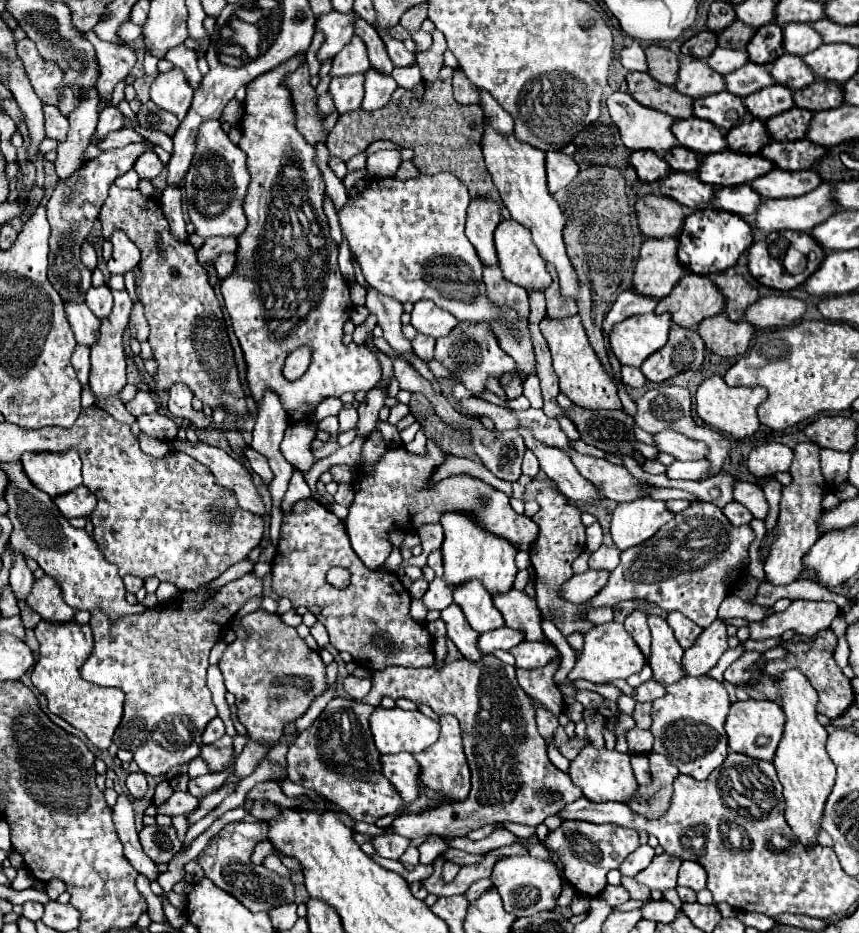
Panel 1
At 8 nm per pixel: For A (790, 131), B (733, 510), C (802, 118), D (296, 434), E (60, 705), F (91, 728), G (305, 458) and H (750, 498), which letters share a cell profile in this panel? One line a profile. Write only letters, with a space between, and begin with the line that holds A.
A C
B
D G
E F
H

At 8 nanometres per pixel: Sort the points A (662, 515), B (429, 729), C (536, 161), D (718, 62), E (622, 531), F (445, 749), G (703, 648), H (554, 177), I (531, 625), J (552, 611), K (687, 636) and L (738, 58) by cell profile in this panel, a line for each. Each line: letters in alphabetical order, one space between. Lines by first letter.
A E
B
C
D L
F
G
H
I
J
K

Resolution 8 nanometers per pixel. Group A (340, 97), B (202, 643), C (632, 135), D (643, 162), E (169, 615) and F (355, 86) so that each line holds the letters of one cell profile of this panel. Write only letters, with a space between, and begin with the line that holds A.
A F
B E
C
D

